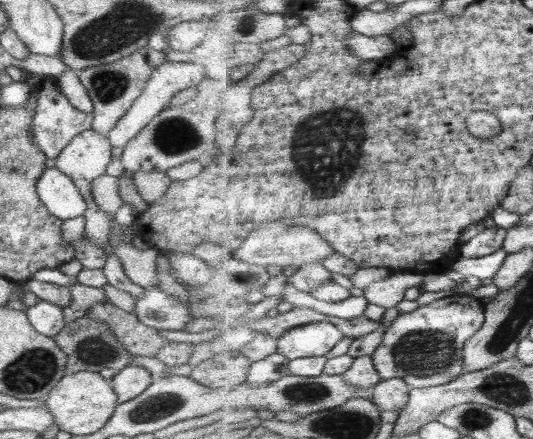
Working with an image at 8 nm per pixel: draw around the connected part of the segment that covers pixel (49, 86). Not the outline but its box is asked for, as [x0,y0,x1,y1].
[26,73,93,160]

